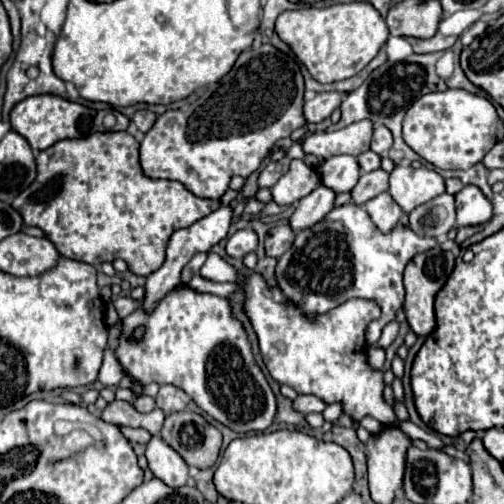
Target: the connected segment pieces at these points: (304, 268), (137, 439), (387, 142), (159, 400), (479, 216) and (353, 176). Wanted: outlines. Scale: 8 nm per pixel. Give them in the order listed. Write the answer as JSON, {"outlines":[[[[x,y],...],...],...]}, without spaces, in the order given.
{"outlines":[[[[352,202],[330,210],[318,224],[314,224],[308,230],[302,230],[296,234],[296,240],[292,244],[292,248],[288,252],[284,252],[278,258],[276,264],[276,280],[278,280],[278,288],[282,290],[282,294],[300,308],[300,312],[308,318],[314,320],[316,316],[338,308],[340,304],[352,300],[352,298],[364,298],[364,300],[374,300],[380,308],[382,314],[380,318],[376,318],[374,322],[368,324],[366,330],[366,342],[368,346],[374,346],[382,334],[382,328],[394,320],[396,312],[400,308],[404,308],[404,268],[406,264],[418,254],[418,252],[426,252],[432,250],[436,246],[434,238],[422,238],[418,234],[414,234],[412,230],[406,230],[402,226],[394,228],[394,232],[390,234],[382,234],[378,232],[378,228],[374,228],[374,222],[370,220],[368,212],[362,206],[356,206]]],[[[122,428],[122,434],[132,442],[132,444],[148,444],[152,434],[148,430],[134,430],[134,428]]],[[[378,126],[374,130],[374,136],[372,136],[372,144],[370,144],[370,150],[374,150],[376,154],[386,154],[392,146],[392,134],[388,128],[382,128]]],[[[160,386],[160,392],[156,396],[156,406],[164,412],[164,414],[172,414],[178,410],[184,410],[190,402],[190,396],[176,388],[176,386]]],[[[464,186],[456,194],[456,226],[484,224],[492,216],[492,202],[474,186]]],[[[332,156],[318,168],[320,180],[336,194],[352,192],[360,178],[360,164],[354,156]]]]}

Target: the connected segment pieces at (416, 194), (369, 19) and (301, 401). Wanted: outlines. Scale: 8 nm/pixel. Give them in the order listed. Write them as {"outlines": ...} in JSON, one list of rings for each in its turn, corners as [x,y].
{"outlines":[[[[396,166],[390,174],[390,190],[388,192],[408,214],[416,206],[442,194],[444,178],[426,166],[422,166],[422,168]]],[[[362,2],[282,12],[276,20],[276,34],[308,68],[310,76],[322,84],[356,76],[388,40],[388,28],[378,10]]],[[[298,396],[294,400],[294,410],[302,412],[302,414],[310,414],[310,412],[324,412],[326,402],[320,400],[318,396]]]]}

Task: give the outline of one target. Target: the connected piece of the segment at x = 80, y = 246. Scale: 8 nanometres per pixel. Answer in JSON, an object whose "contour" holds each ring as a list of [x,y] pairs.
{"contour":[[[98,132],[88,138],[60,140],[36,156],[36,166],[38,176],[14,198],[14,210],[20,212],[26,226],[42,228],[62,256],[92,266],[122,258],[136,276],[150,276],[164,264],[168,240],[176,230],[188,228],[220,208],[220,200],[198,198],[174,180],[146,178],[138,162],[138,142],[128,132]]]}

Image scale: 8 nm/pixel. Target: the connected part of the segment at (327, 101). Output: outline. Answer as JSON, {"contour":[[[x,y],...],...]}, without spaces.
{"contour":[[[322,92],[322,94],[316,94],[312,100],[308,100],[304,104],[306,124],[318,124],[318,122],[330,118],[330,114],[336,108],[340,108],[340,102],[342,102],[342,94],[338,94],[338,92]]]}

